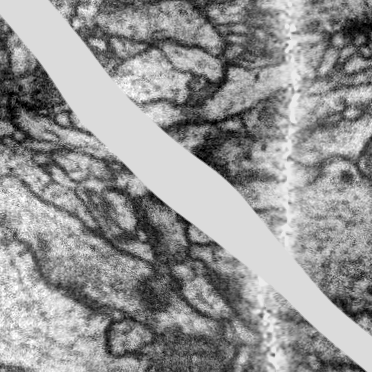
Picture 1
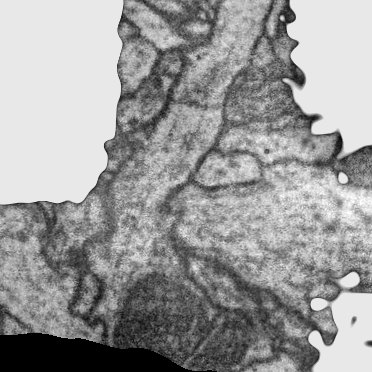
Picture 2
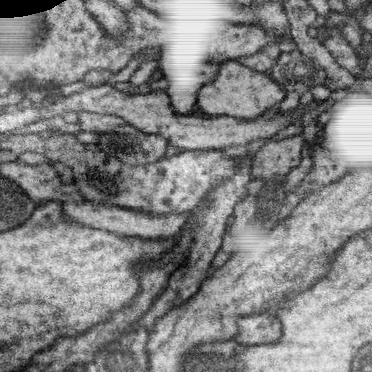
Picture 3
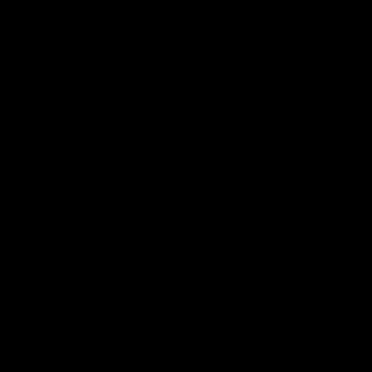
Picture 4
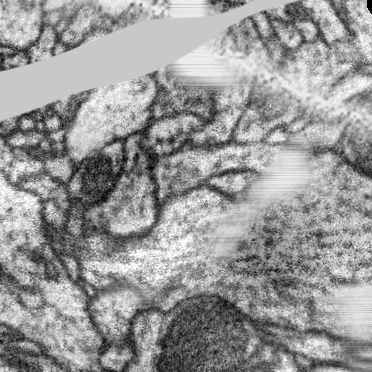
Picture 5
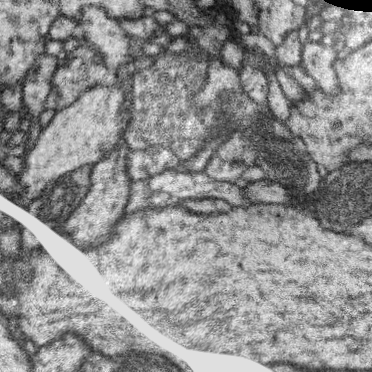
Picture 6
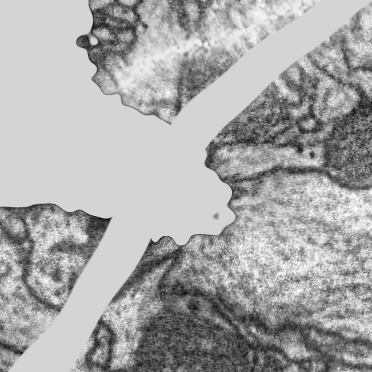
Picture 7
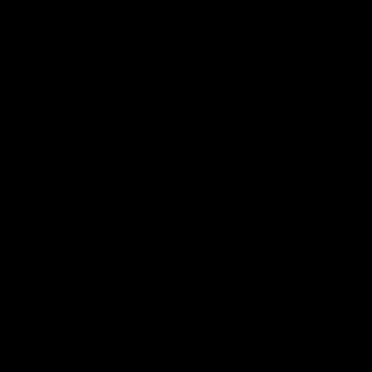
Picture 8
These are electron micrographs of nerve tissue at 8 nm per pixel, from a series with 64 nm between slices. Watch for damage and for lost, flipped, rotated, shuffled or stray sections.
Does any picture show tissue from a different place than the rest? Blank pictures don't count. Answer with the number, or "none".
none

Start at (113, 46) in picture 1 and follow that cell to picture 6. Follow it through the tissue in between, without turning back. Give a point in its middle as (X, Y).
(80, 70)

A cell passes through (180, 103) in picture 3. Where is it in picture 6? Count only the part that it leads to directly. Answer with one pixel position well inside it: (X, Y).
(106, 34)

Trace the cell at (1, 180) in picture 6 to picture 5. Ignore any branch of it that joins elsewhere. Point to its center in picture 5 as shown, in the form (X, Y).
(61, 167)

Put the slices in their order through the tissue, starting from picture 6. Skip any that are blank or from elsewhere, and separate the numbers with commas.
6, 5, 7, 2, 1, 3

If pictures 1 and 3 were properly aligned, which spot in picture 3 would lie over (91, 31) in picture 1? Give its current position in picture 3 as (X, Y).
(296, 42)

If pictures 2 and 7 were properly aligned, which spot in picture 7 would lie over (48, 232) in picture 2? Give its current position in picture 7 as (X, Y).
(26, 258)

